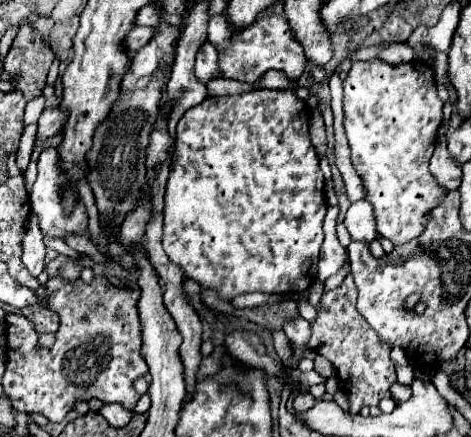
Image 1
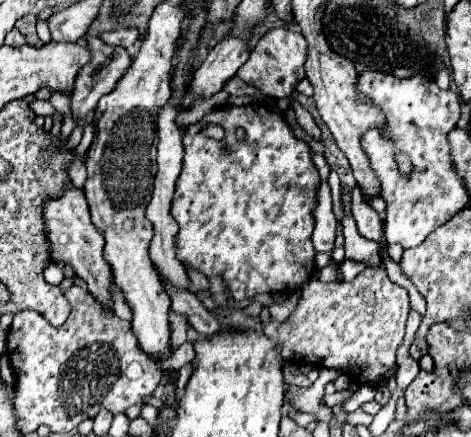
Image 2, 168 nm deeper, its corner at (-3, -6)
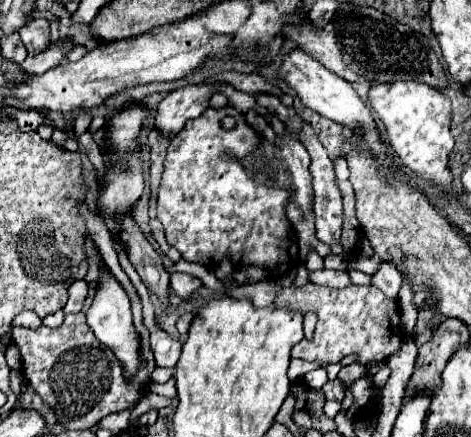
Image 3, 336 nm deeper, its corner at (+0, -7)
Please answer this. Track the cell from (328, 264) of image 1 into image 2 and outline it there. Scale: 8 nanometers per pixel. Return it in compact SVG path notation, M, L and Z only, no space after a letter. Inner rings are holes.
M322 179L316 191L316 207L312 209L314 217L314 233L312 233L312 243L316 251L330 251L334 249L334 237L336 237L336 227L338 221L332 211L332 197L330 197L330 187Z

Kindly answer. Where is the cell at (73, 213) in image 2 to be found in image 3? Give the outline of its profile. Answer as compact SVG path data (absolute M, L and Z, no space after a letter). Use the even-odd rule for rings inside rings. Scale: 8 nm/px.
M101 262L99 268L99 282L95 288L95 298L91 308L87 310L87 324L91 326L91 330L95 332L97 340L101 340L101 344L109 346L117 358L123 362L125 366L125 376L133 376L137 372L139 360L137 360L137 350L139 350L139 340L137 340L137 332L133 328L133 318L131 318L131 304L127 298L127 292L123 290L123 286L119 284L119 280L111 274L111 270L105 266L105 262Z

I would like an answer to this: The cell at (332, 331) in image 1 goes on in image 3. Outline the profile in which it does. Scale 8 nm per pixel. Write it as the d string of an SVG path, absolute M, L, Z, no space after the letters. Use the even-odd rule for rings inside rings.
M309 282L303 288L277 290L275 306L291 308L301 314L315 312L317 326L313 340L301 340L293 346L291 358L301 358L319 364L335 364L337 356L357 354L357 362L369 366L371 362L385 362L393 352L403 346L403 330L399 326L399 304L387 298L375 286L347 286L343 290L333 290Z

